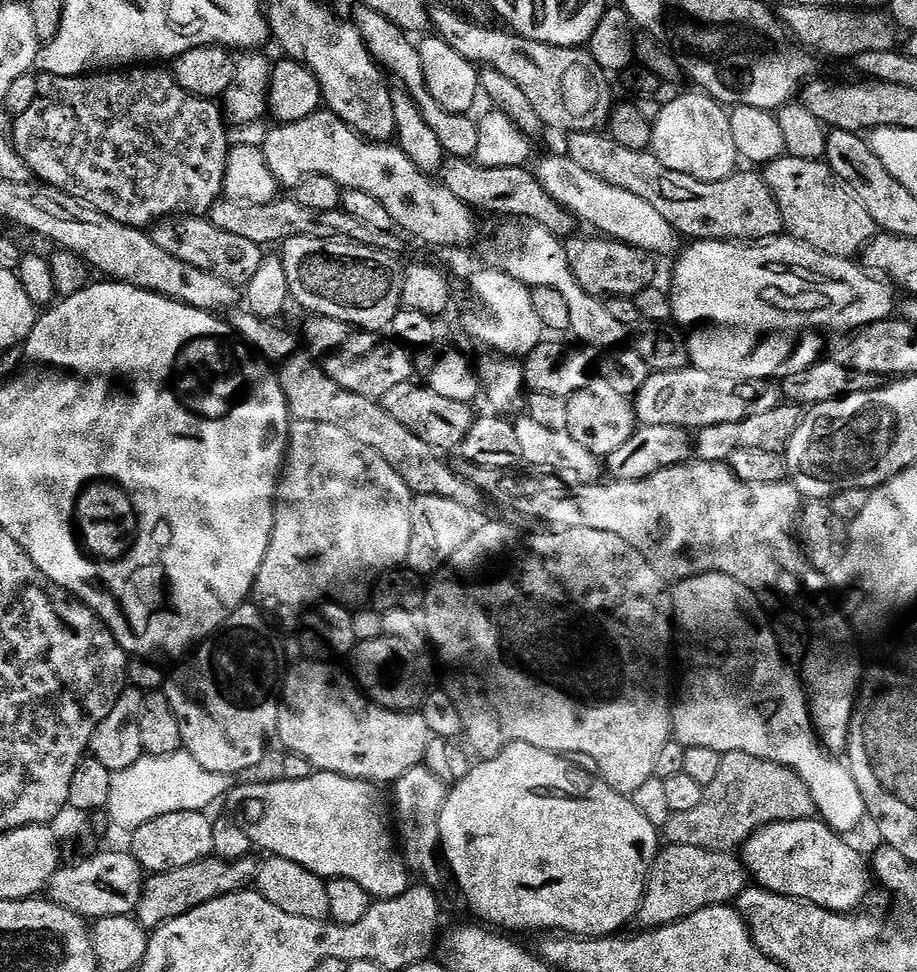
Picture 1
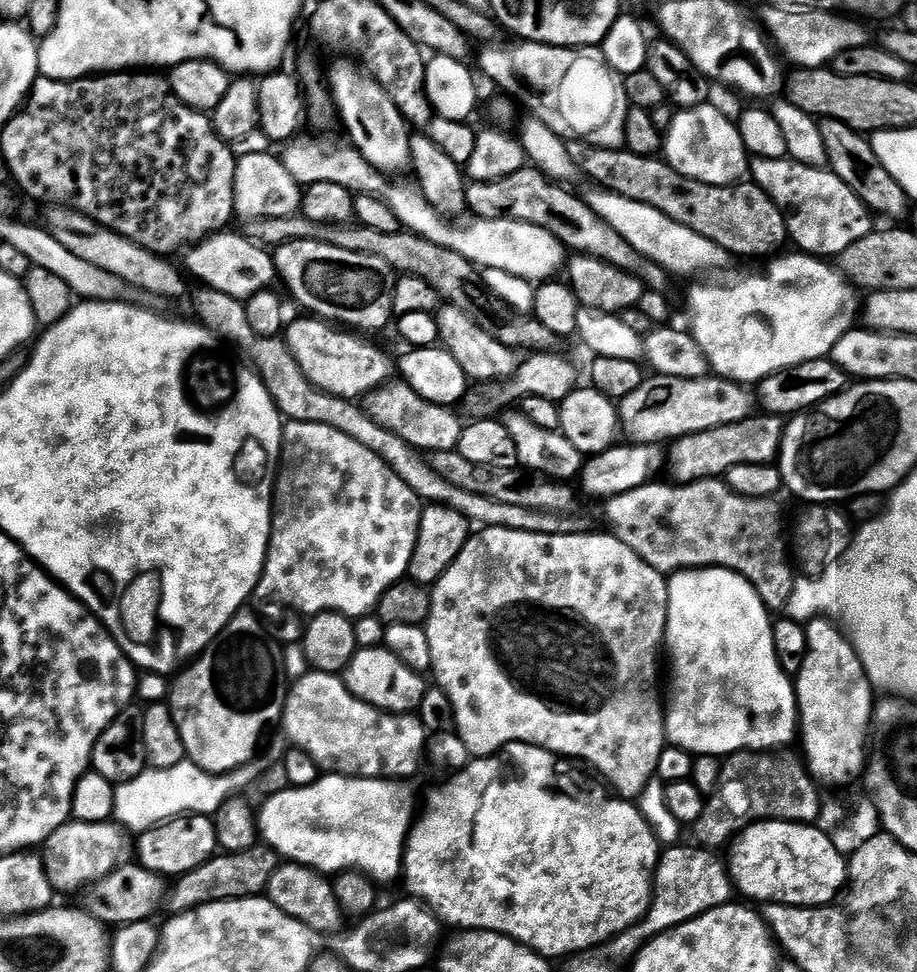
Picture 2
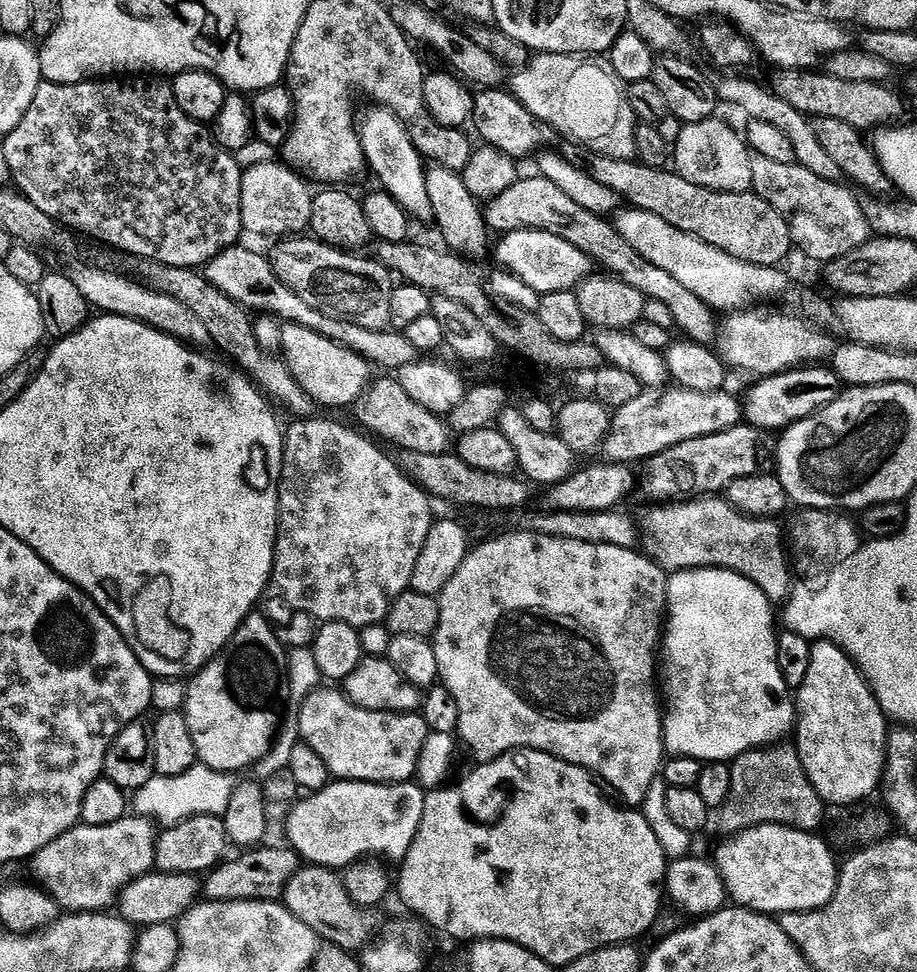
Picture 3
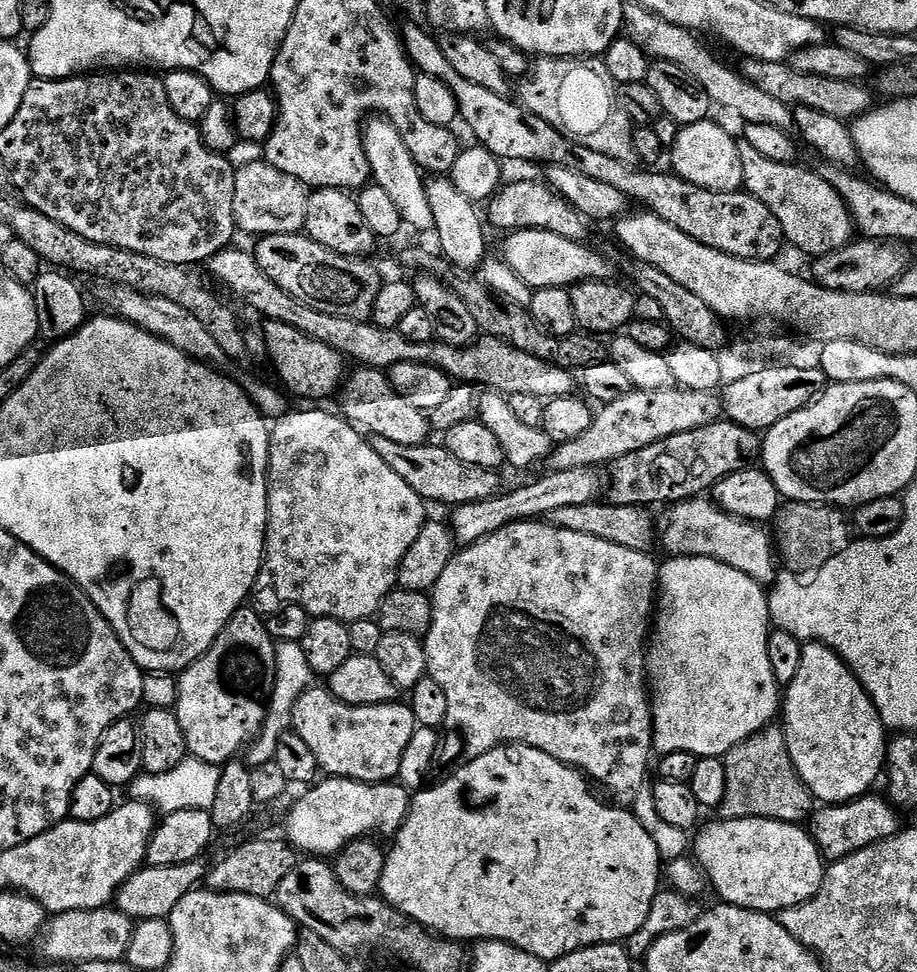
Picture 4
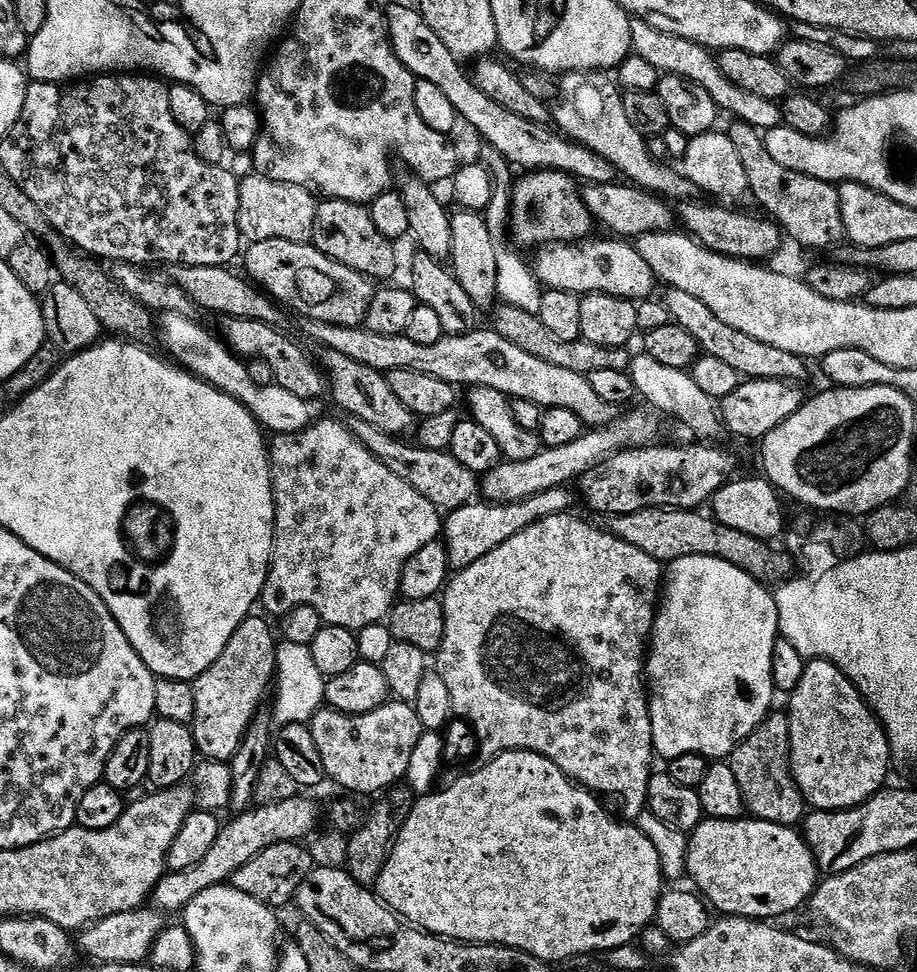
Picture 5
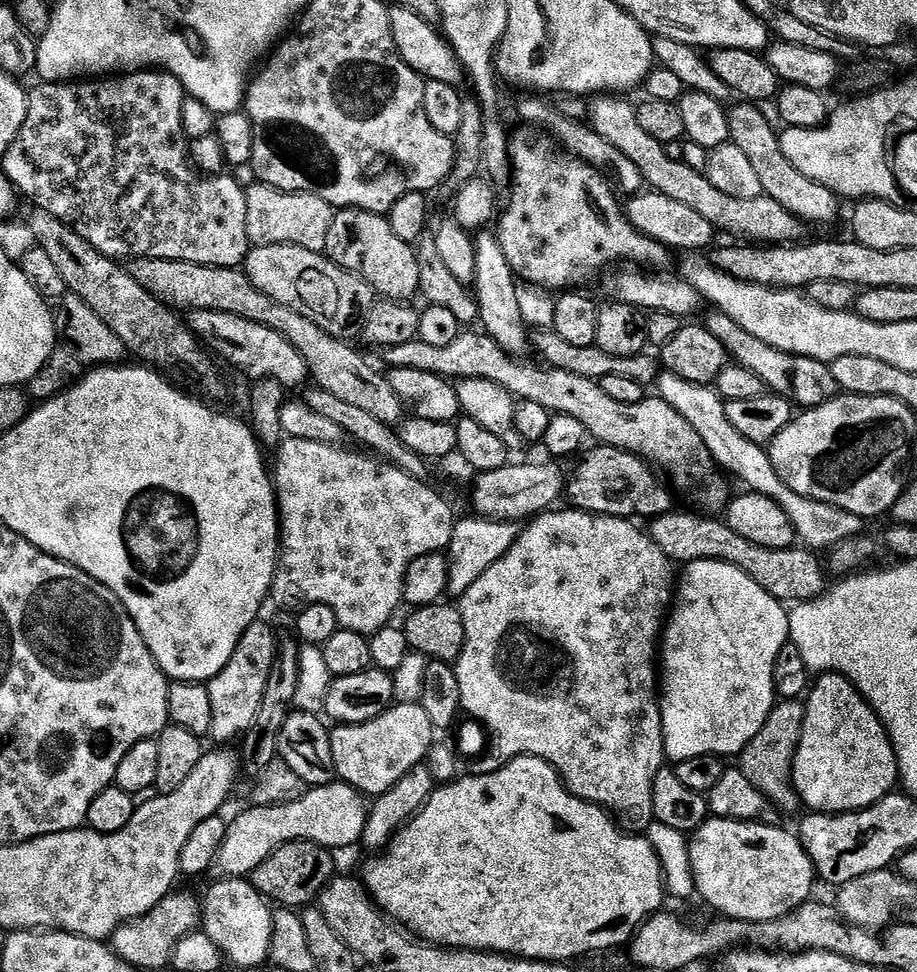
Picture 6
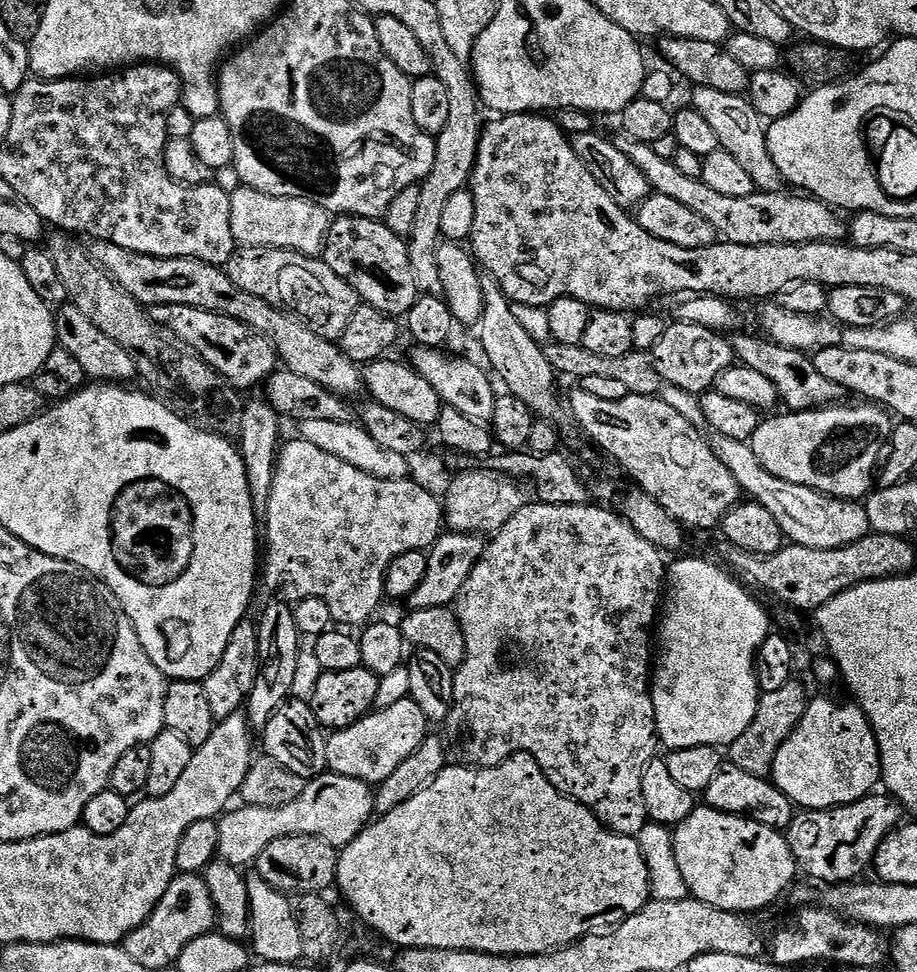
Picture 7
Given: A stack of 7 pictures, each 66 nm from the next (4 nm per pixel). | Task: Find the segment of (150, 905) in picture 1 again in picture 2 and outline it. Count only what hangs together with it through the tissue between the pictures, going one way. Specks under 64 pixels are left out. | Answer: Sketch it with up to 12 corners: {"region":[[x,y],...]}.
{"region":[[274,849],[217,854],[171,885],[169,913],[267,893]]}

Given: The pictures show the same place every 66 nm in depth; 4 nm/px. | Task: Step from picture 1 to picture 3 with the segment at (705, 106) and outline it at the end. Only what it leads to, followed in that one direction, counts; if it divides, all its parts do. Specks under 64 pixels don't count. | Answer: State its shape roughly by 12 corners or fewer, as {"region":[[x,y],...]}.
{"region":[[716,119],[680,128],[675,171],[719,192],[749,191],[753,153]]}

